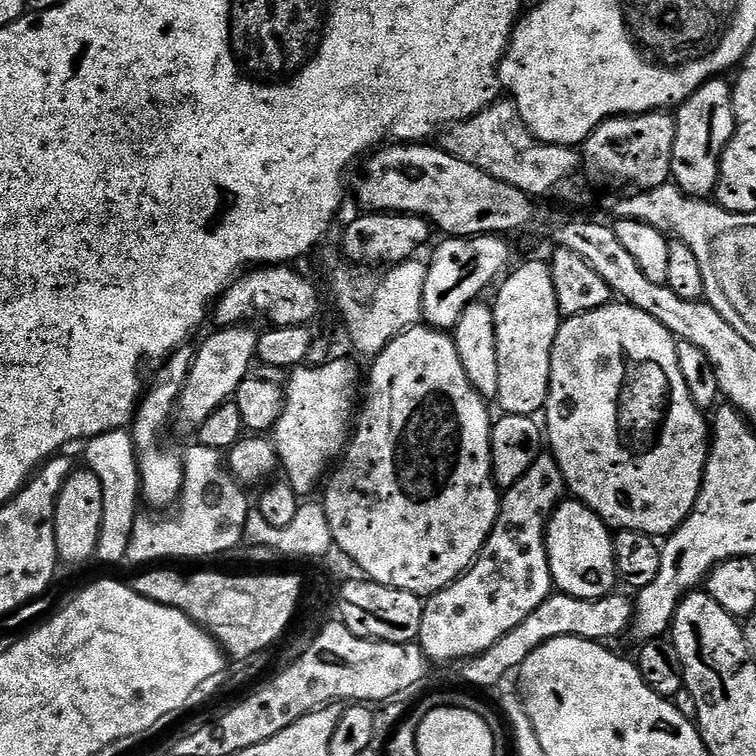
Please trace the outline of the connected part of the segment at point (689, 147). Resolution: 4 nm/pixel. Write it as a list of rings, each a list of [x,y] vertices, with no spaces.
[[[724,78],[707,80],[689,100],[675,109],[672,180],[687,196],[711,197],[720,181],[720,159],[736,133],[733,85],[726,81]]]

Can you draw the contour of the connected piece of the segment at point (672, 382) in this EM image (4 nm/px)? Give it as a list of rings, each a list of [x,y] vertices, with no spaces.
[[[613,302],[602,306],[598,310],[590,310],[586,314],[578,314],[577,316],[569,316],[561,323],[558,334],[554,338],[554,346],[552,347],[552,361],[550,362],[550,386],[548,387],[548,402],[546,405],[546,413],[548,412],[548,428],[546,424],[546,444],[550,447],[551,455],[556,457],[556,465],[562,470],[564,475],[564,482],[567,491],[571,493],[575,499],[579,500],[581,504],[586,505],[587,508],[592,509],[593,512],[599,514],[600,519],[607,522],[613,529],[619,530],[621,528],[629,528],[630,530],[638,530],[644,532],[648,536],[657,538],[667,538],[680,527],[680,524],[686,517],[692,513],[692,507],[696,505],[696,499],[700,493],[700,487],[704,481],[704,467],[708,461],[708,450],[710,447],[710,424],[706,419],[704,421],[705,413],[700,409],[696,403],[690,398],[690,390],[686,386],[686,378],[682,378],[682,366],[678,366],[678,350],[677,339],[673,336],[670,330],[666,330],[666,326],[662,326],[662,322],[658,322],[654,318],[650,318],[650,314],[646,314],[642,310],[638,310],[632,304],[625,304],[623,302]]]

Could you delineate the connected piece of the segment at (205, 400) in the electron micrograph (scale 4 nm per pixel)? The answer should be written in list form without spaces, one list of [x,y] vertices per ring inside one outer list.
[[[237,326],[235,328],[217,327],[200,344],[200,349],[195,349],[190,374],[184,383],[184,389],[180,392],[180,398],[176,401],[174,413],[174,428],[180,432],[195,434],[218,410],[218,406],[229,403],[235,397],[239,384],[250,376],[253,371],[252,362],[257,359],[257,348],[261,333],[255,331],[252,326]]]

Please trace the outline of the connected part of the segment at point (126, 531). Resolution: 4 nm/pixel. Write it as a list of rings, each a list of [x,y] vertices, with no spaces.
[[[127,429],[106,431],[85,441],[84,456],[91,471],[103,479],[103,528],[96,547],[97,561],[106,564],[123,563],[126,560],[130,534],[139,513],[140,471],[135,440]]]

